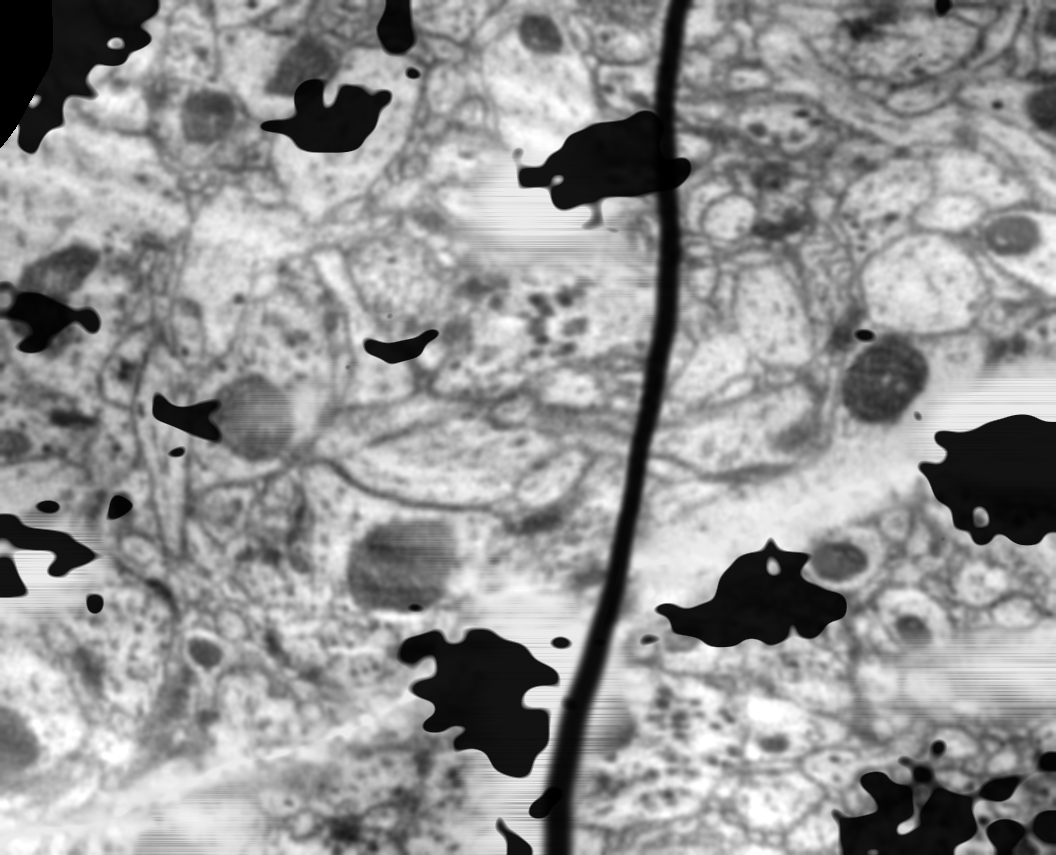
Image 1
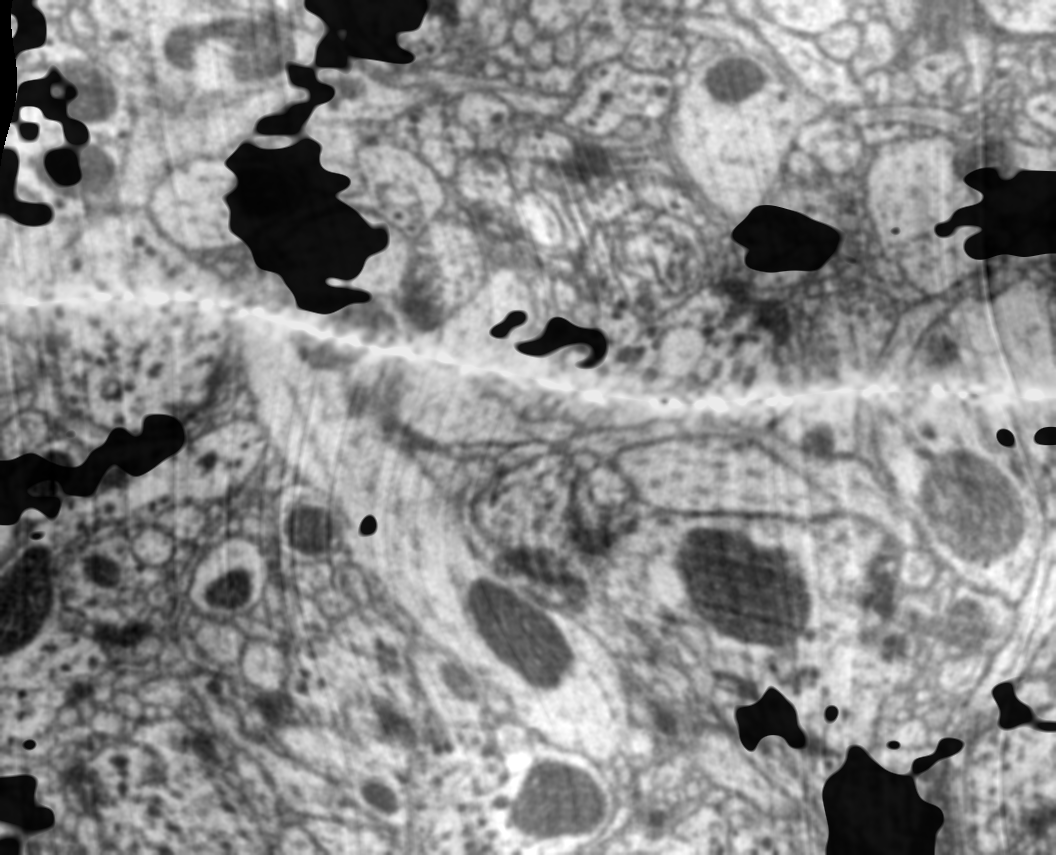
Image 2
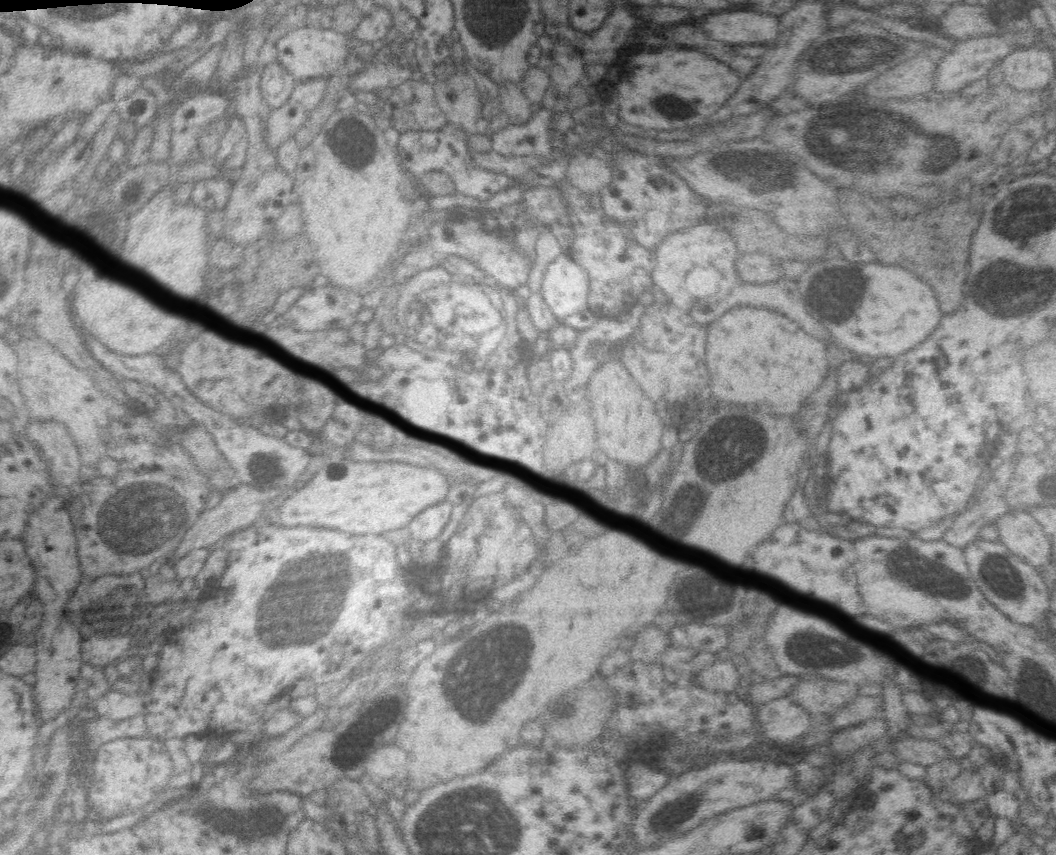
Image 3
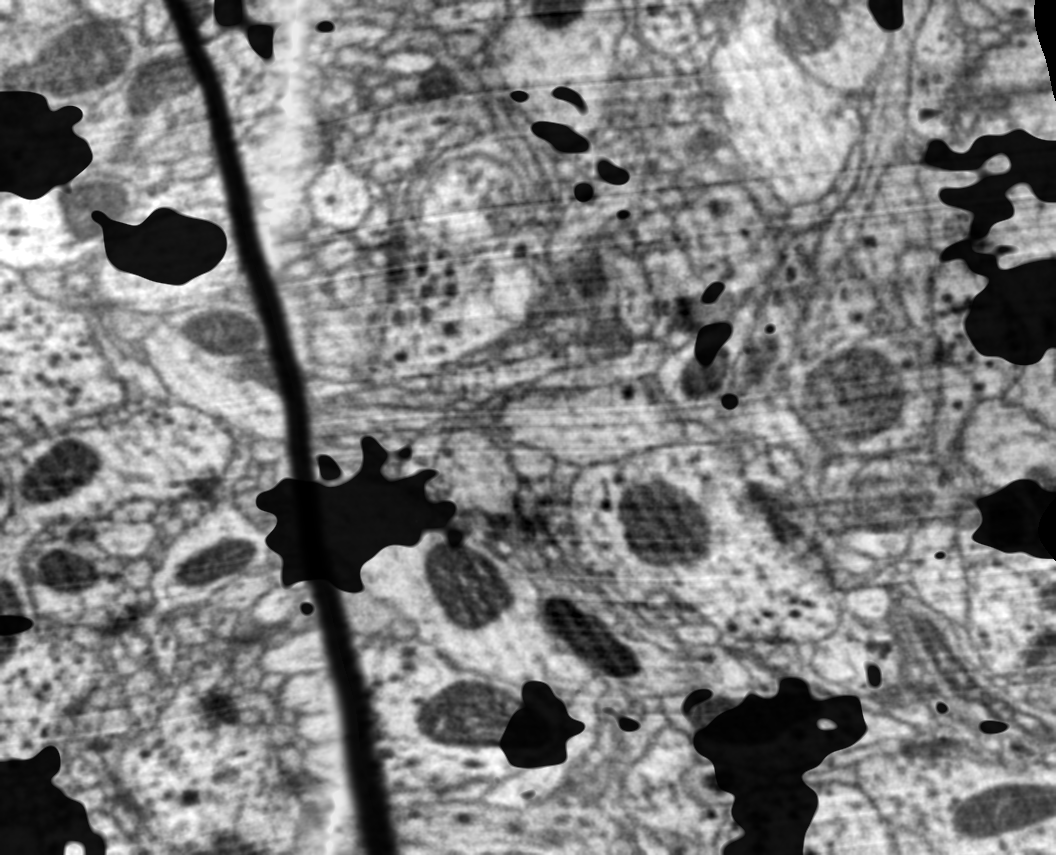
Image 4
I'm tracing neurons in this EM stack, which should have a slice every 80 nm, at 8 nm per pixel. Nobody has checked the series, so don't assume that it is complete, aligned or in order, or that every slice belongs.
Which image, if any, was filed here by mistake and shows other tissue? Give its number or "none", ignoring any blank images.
none

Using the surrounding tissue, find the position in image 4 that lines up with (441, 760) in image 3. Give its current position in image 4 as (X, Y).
(506, 661)

